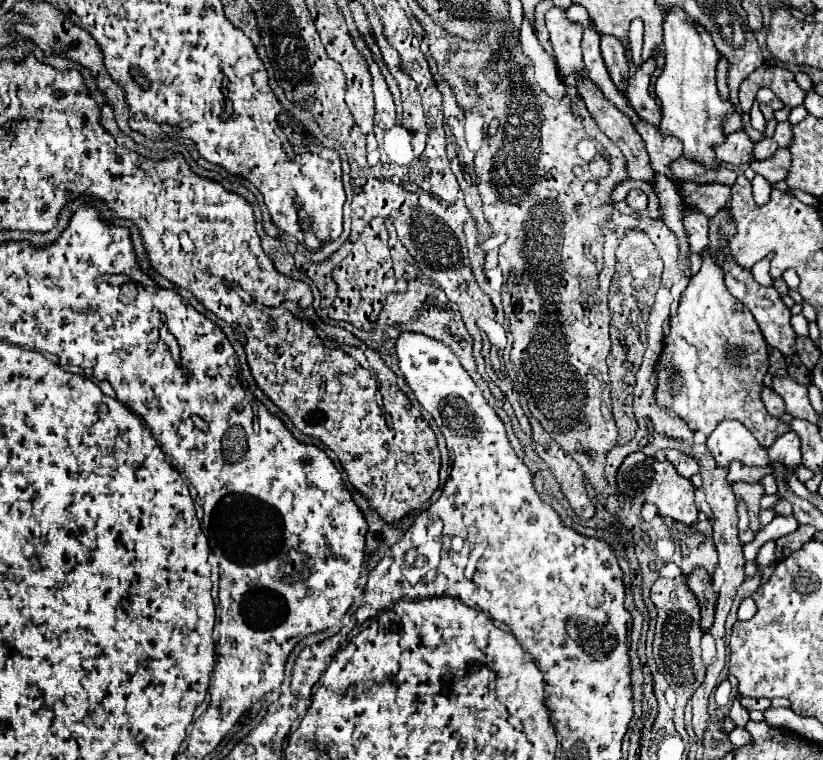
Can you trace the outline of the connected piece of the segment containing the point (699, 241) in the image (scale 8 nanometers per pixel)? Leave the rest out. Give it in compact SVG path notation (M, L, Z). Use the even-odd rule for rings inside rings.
M686 213L684 227L688 231L692 253L700 255L700 251L708 247L708 217L700 213Z

